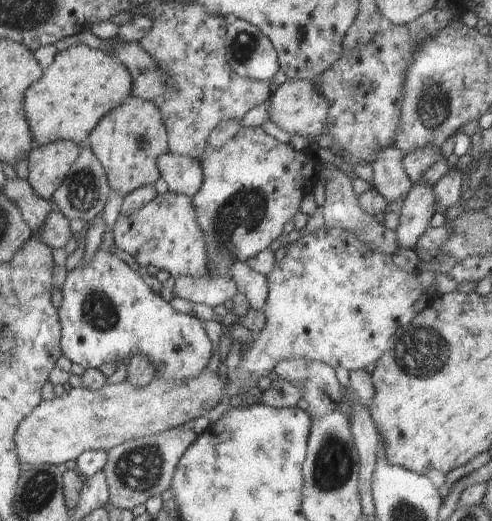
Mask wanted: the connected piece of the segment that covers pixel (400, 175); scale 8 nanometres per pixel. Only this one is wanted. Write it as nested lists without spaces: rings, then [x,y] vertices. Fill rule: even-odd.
[[[394,145],[386,146],[377,151],[377,156],[371,161],[373,167],[373,187],[376,188],[390,203],[403,197],[410,191],[413,181],[408,177],[402,165],[403,153]]]

